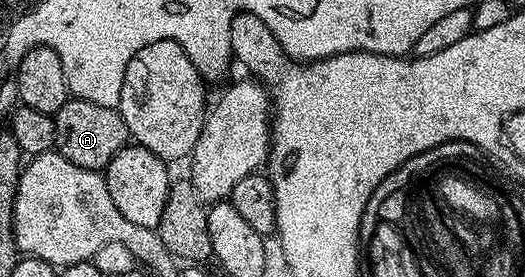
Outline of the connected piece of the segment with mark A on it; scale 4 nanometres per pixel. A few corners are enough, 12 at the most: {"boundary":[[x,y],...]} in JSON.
{"boundary":[[70,99],[52,114],[56,152],[104,170],[131,141],[120,112]]}

